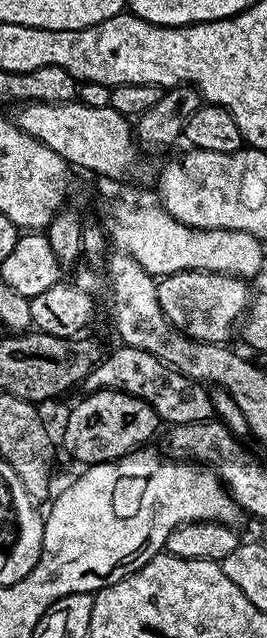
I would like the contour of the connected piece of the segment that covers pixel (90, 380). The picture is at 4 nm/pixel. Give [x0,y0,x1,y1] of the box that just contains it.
[82,346,214,426]

